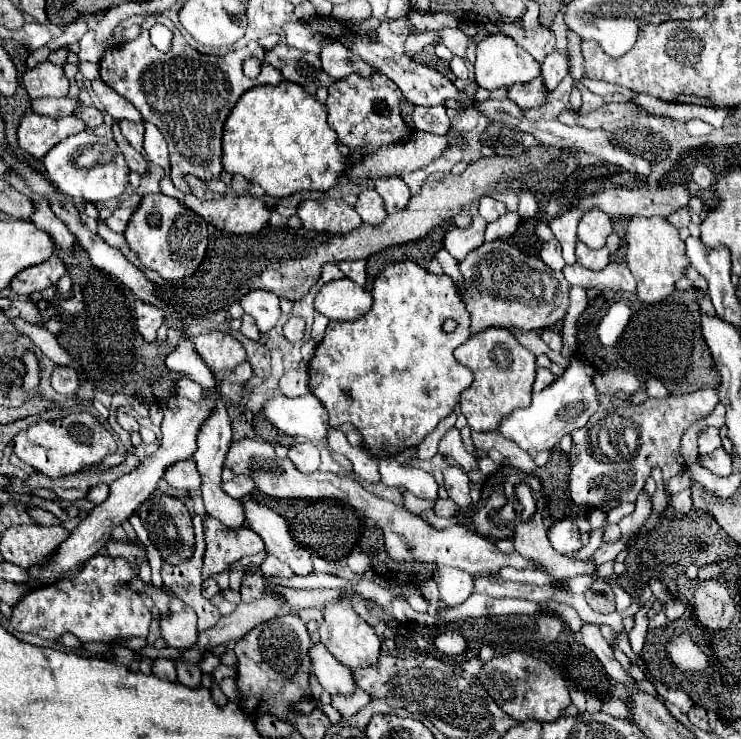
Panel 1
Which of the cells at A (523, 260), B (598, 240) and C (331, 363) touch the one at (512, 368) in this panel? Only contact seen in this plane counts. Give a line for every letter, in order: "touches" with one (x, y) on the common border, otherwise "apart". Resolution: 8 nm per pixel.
A: touches (493, 327)
B: apart
C: touches (465, 366)

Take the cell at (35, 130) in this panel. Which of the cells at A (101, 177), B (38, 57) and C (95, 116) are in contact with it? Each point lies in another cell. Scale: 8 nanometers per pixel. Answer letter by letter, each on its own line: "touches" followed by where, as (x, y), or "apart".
A: touches (63, 140)
B: apart
C: touches (81, 120)

